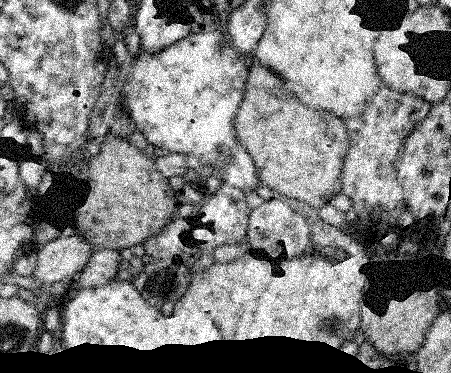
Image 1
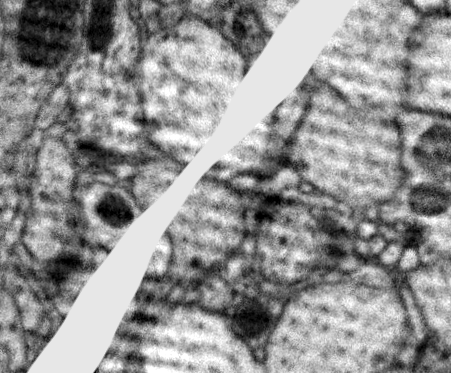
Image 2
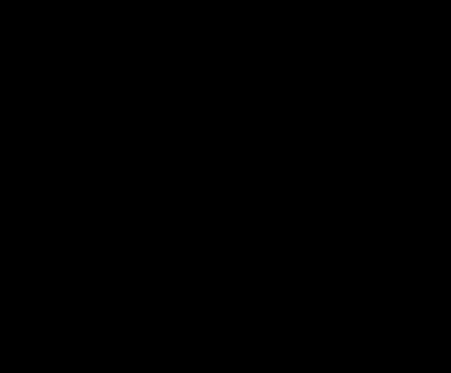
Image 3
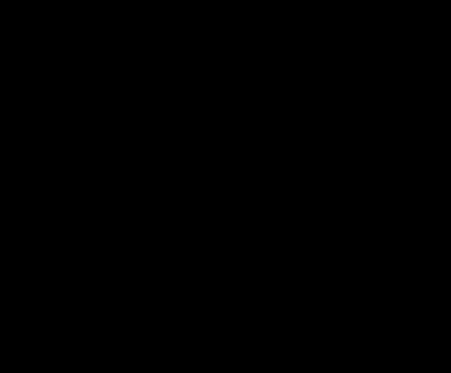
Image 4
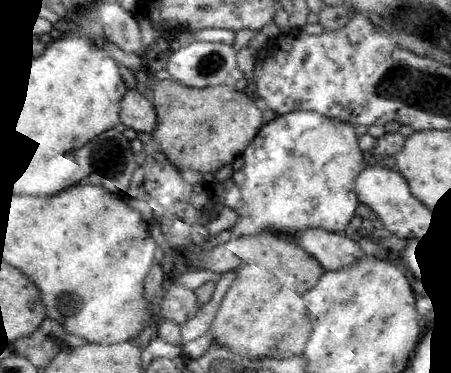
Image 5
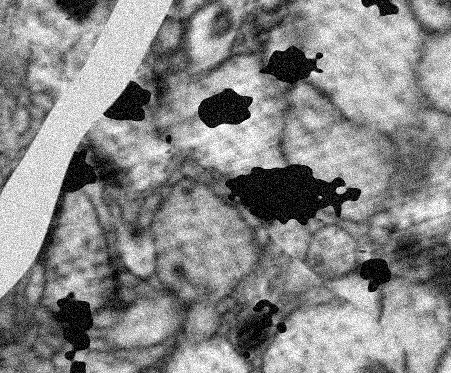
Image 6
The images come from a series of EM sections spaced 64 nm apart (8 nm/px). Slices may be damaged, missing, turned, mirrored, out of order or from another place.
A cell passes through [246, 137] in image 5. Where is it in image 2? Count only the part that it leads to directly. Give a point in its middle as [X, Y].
[205, 216]

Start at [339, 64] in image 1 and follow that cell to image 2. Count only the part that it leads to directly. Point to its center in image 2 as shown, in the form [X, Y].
[358, 37]

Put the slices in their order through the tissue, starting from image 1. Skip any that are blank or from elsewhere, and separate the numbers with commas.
1, 6, 5, 2

